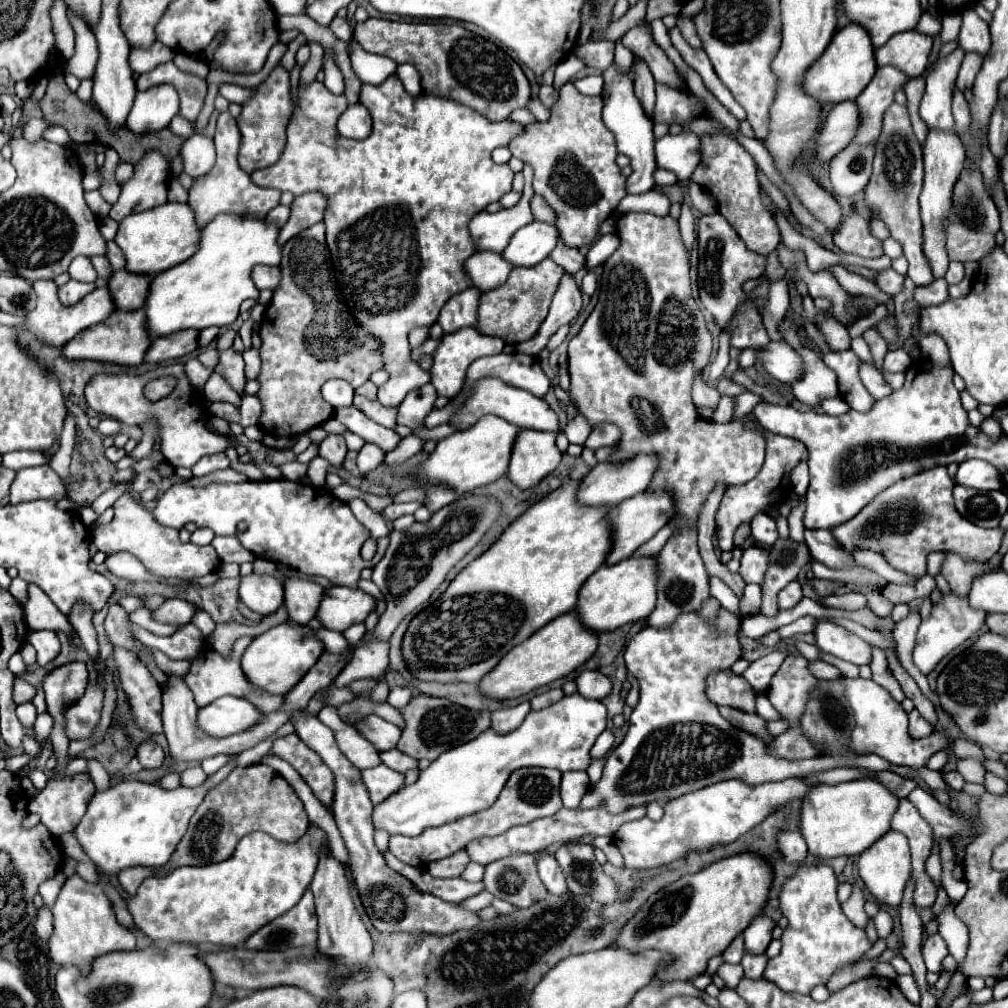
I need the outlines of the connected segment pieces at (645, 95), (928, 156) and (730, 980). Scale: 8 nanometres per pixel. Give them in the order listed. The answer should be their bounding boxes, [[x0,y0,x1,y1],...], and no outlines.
[[633,59,655,117],[919,129,965,279],[717,963,743,987]]

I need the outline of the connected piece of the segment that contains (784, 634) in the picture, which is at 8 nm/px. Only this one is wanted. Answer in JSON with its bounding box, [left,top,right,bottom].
[778,616,817,639]

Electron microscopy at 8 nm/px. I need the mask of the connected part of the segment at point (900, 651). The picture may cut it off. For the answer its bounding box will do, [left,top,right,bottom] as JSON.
[893,611,939,705]

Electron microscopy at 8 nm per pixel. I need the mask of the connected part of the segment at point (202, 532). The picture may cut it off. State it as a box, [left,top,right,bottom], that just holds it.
[191,529,213,545]

